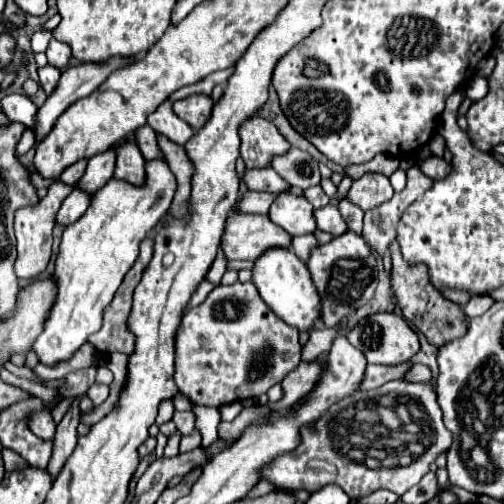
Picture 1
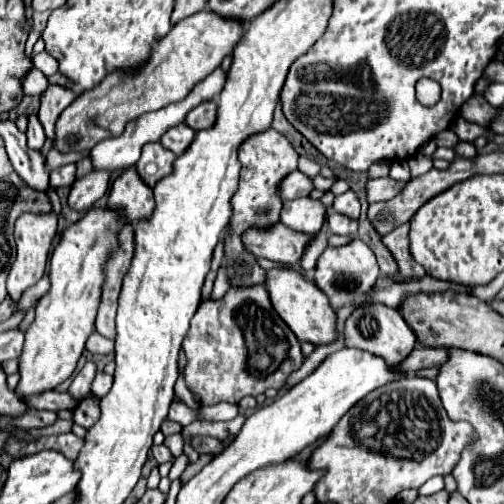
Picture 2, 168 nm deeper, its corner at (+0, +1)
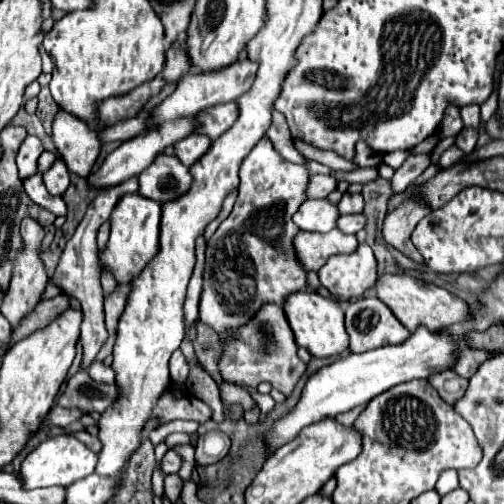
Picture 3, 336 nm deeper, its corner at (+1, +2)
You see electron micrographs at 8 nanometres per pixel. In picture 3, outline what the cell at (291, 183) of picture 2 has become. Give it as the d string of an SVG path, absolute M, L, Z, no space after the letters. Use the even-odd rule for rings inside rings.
M328 174L328 176L310 176L310 184L308 184L308 196L310 198L326 198L330 192L334 192L338 186L338 180Z

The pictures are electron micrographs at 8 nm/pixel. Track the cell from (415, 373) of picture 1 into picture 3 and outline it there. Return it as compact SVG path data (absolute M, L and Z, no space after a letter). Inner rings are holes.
M452 370L434 374L434 376L428 378L428 380L430 380L430 384L438 390L438 394L442 396L442 400L446 400L446 402L450 402L450 404L456 402L456 400L460 400L460 398L464 396L466 384L468 384L466 378L460 380L460 376L458 376L456 372L452 372Z

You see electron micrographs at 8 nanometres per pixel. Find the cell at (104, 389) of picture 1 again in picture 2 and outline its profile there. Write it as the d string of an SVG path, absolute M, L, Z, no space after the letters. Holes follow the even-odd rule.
M97 373L97 377L95 377L95 381L93 381L93 395L97 397L97 399L103 399L107 393L109 393L109 389L111 389L111 385L113 385L113 377L111 375L107 375L107 373Z

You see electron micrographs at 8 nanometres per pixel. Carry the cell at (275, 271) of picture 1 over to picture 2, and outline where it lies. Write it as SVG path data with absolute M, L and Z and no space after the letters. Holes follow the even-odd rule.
M275 267L267 271L265 281L267 293L279 317L291 327L299 341L309 341L313 345L331 343L335 339L335 311L329 305L327 295L309 279L305 279L299 271L291 267Z

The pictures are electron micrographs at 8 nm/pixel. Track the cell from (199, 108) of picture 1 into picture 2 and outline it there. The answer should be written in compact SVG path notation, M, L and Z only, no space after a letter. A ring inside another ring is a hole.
M213 99L211 101L203 101L203 103L199 103L197 109L191 109L187 113L185 123L195 131L207 129L207 127L211 127L215 123L215 111L217 111L217 103Z

